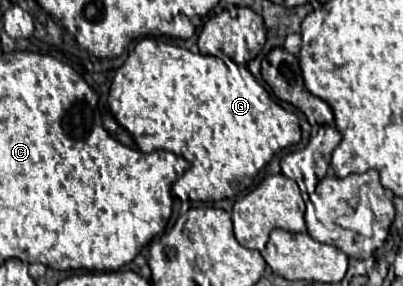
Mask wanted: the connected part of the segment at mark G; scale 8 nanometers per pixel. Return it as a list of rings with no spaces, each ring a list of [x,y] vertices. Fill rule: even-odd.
[[[144,37],[138,41],[138,45],[134,47],[134,51],[130,53],[130,57],[126,59],[126,63],[116,71],[114,81],[110,87],[110,99],[107,100],[107,107],[110,107],[114,119],[132,135],[136,147],[142,153],[150,153],[154,149],[168,149],[176,155],[182,155],[184,159],[190,161],[190,169],[178,179],[172,187],[174,196],[182,201],[189,202],[217,202],[226,199],[226,197],[234,197],[240,191],[244,191],[252,179],[256,177],[256,173],[274,157],[274,153],[278,153],[280,149],[294,145],[300,141],[300,125],[298,125],[298,115],[292,111],[282,109],[270,95],[268,91],[257,82],[256,78],[247,70],[245,65],[234,63],[230,57],[214,57],[214,55],[203,55],[201,53],[193,53],[184,47],[163,41],[156,41],[152,37]]]

